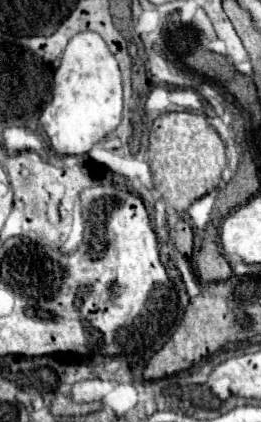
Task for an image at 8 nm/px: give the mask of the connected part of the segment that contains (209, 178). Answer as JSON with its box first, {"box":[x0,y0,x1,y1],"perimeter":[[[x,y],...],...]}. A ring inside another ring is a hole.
{"box":[149,112,227,214],"perimeter":[[[167,112],[161,114],[151,128],[153,134],[153,162],[149,162],[153,170],[155,188],[161,192],[165,206],[183,214],[191,202],[209,194],[217,188],[221,180],[221,172],[227,166],[225,144],[209,124],[207,116],[191,114],[191,112]]]}

